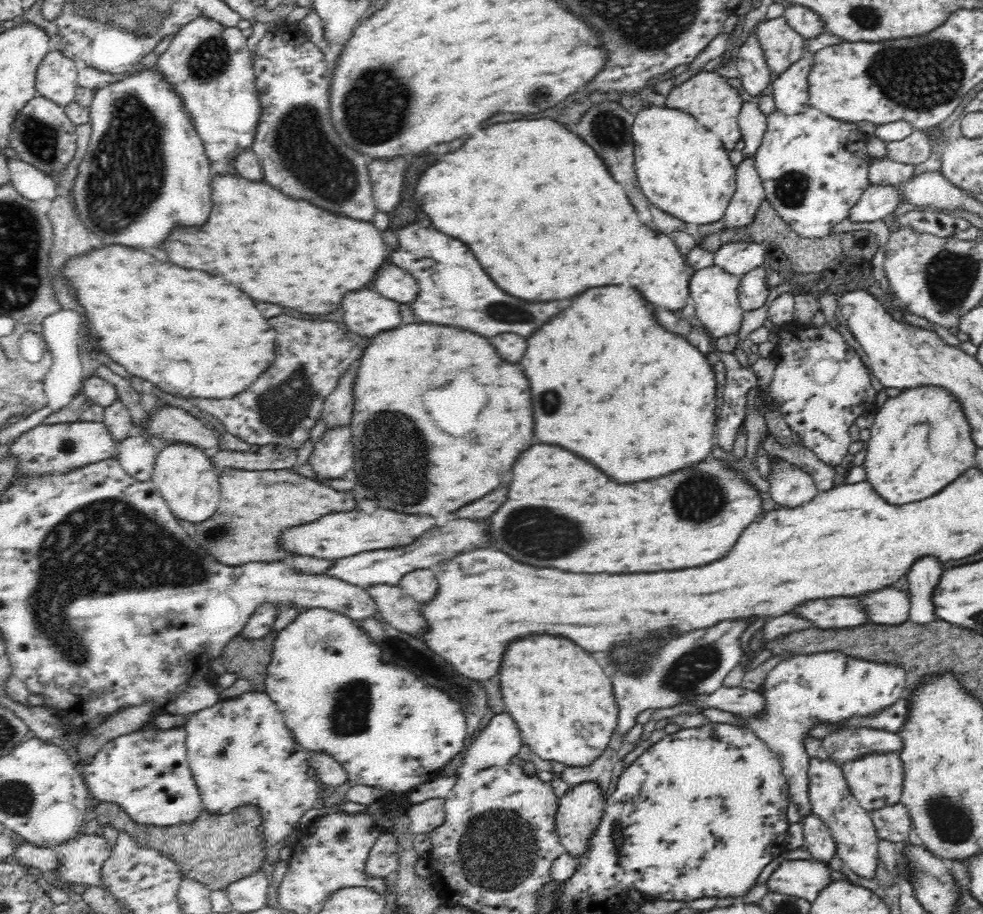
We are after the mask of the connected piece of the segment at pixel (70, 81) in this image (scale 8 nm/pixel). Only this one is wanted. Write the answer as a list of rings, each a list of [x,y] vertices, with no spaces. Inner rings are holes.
[[[58,48],[54,51],[50,51],[48,56],[42,61],[41,67],[38,68],[37,84],[38,92],[40,95],[46,96],[54,103],[58,103],[60,106],[68,106],[75,101],[75,97],[78,95],[78,69],[74,63],[74,59],[65,55],[62,48]]]

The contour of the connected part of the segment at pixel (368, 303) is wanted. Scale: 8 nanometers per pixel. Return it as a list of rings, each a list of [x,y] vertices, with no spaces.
[[[360,288],[354,292],[348,292],[342,298],[342,310],[344,310],[344,322],[350,330],[372,336],[380,334],[384,330],[392,330],[402,324],[399,306],[390,298],[384,298],[376,290]]]

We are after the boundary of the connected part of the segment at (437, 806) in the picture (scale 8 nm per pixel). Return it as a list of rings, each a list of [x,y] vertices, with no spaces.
[[[445,799],[425,800],[425,802],[415,804],[409,811],[409,820],[411,824],[408,828],[416,834],[429,833],[442,826],[445,822]]]

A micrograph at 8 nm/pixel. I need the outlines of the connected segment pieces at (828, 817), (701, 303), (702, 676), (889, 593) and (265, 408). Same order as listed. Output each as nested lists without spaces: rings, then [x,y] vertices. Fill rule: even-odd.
[[[814,758],[809,768],[808,798],[811,813],[820,816],[830,827],[839,858],[856,873],[871,877],[877,867],[879,839],[870,813],[851,794],[842,768],[832,764],[830,760]]]
[[[714,262],[710,266],[697,268],[690,279],[690,294],[696,305],[696,317],[702,322],[717,338],[724,334],[739,332],[745,312],[740,305],[738,288],[741,277],[728,272],[722,265]]]
[[[740,616],[740,618],[726,618],[714,626],[698,628],[686,632],[686,636],[674,640],[670,648],[666,648],[662,660],[654,660],[654,668],[650,674],[641,679],[614,676],[614,694],[619,708],[618,729],[625,733],[636,722],[636,716],[647,708],[672,707],[693,694],[712,694],[724,686],[724,678],[730,670],[736,668],[742,660],[744,648],[744,632],[750,630],[760,616]]]
[[[896,587],[868,589],[854,598],[868,623],[895,625],[910,617],[911,599]]]
[[[280,314],[272,318],[272,324],[280,332],[282,350],[258,386],[230,400],[198,400],[198,407],[220,419],[228,432],[249,444],[284,443],[298,447],[310,438],[316,420],[322,415],[325,398],[338,377],[354,360],[362,358],[362,350],[332,320],[302,320]]]

